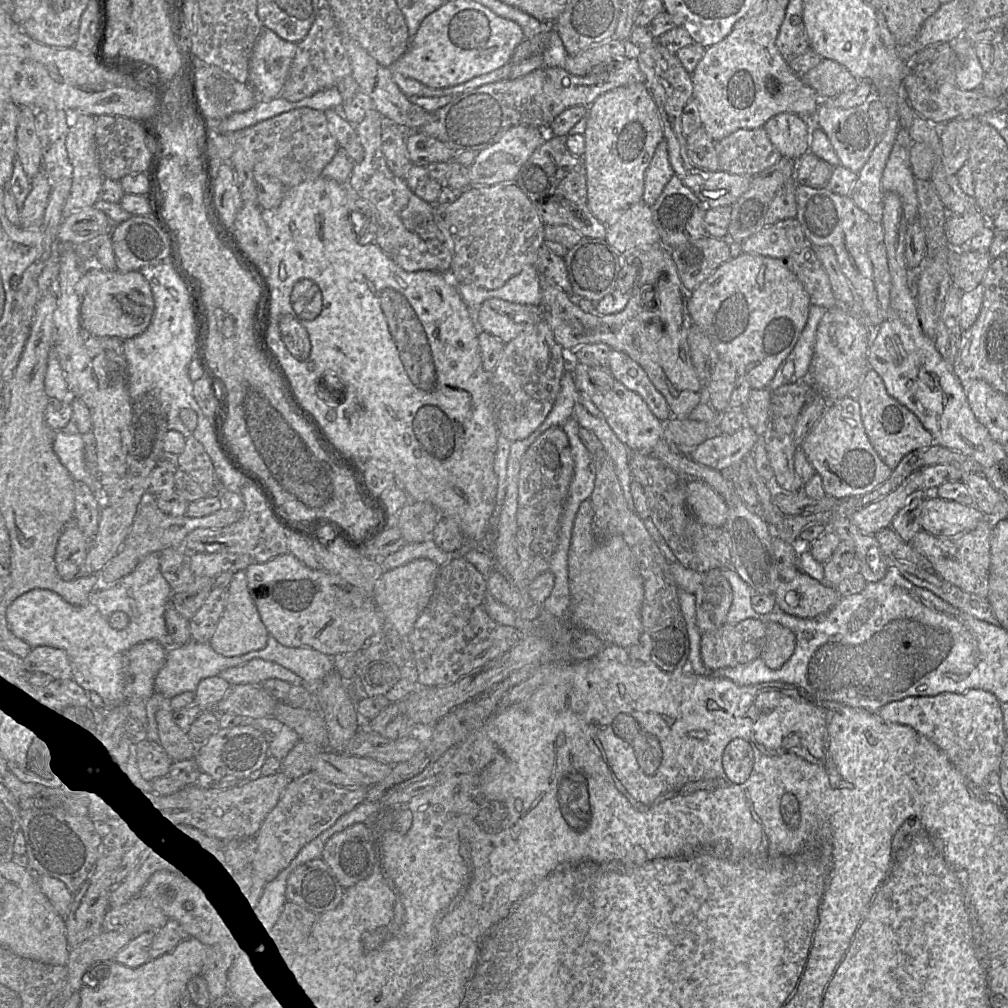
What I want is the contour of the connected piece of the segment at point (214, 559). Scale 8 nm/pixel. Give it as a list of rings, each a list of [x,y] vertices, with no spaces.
[[[216,552],[192,553],[189,556],[189,563],[194,576],[214,578],[222,572],[244,571],[256,561],[246,554]]]

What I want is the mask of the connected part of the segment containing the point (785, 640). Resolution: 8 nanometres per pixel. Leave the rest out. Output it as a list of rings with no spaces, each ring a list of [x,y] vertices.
[[[778,623],[766,625],[766,638],[761,658],[771,669],[781,668],[792,656],[796,646],[795,633]]]

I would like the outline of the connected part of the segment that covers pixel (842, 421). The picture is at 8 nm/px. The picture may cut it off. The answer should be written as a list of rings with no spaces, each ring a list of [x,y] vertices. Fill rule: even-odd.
[[[853,396],[827,404],[800,448],[821,476],[827,496],[845,498],[865,494],[883,483],[892,472],[870,444],[861,420],[859,404]]]

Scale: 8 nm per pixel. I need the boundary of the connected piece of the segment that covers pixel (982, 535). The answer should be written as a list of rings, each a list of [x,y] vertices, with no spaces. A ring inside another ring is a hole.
[[[986,517],[974,530],[952,537],[939,537],[921,529],[911,540],[912,547],[930,563],[931,570],[961,590],[987,598],[990,568],[990,536],[994,521]]]

